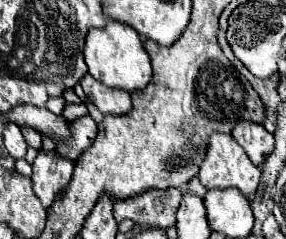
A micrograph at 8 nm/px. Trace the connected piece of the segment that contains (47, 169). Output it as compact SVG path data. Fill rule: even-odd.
M38 152L32 168L34 192L40 198L42 206L48 210L60 198L60 194L66 192L74 172L74 162L58 158L54 152L52 154Z

